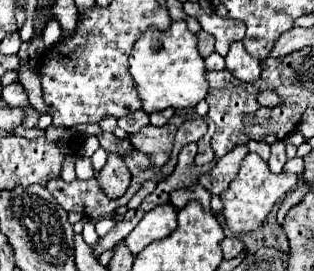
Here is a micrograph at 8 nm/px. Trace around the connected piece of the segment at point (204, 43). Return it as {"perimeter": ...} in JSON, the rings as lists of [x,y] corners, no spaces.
{"perimeter":[[[199,32],[197,38],[199,38],[199,54],[201,54],[203,58],[207,58],[209,54],[213,54],[215,38],[213,38],[211,34],[207,34],[207,32]]]}

